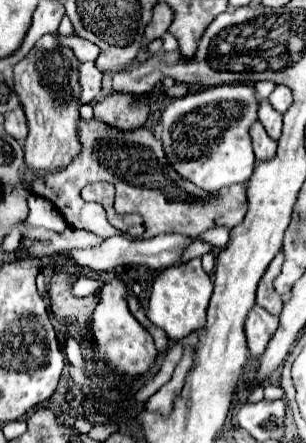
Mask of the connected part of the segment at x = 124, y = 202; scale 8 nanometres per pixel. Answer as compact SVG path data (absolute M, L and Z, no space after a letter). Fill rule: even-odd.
M97 119L91 123L81 121L79 125L81 153L75 157L71 165L63 171L35 179L31 189L35 195L49 199L65 217L69 227L91 231L103 239L119 235L111 223L107 223L107 215L101 205L85 203L79 191L93 181L109 181L117 189L117 213L139 213L145 221L143 239L161 235L161 233L183 233L183 235L201 235L203 231L215 225L235 227L247 213L247 197L243 185L231 185L221 189L217 195L205 195L203 189L179 177L169 167L169 185L167 185L167 161L163 157L161 141L153 137L153 133L145 127L135 131L117 131ZM161 161L161 167L159 167Z

